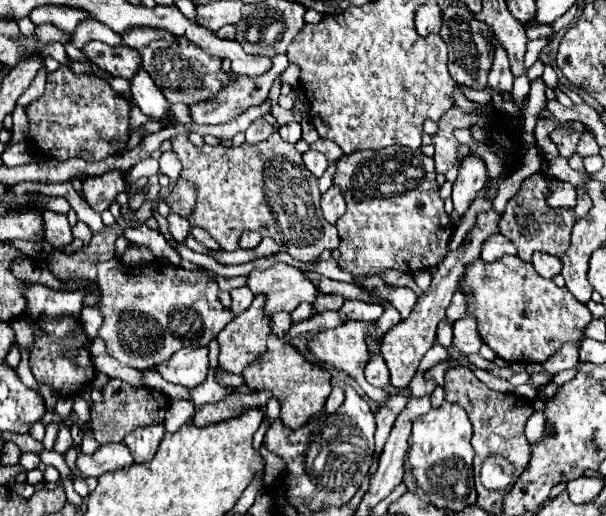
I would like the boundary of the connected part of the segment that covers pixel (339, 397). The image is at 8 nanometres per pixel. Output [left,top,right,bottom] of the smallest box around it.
[325,387,345,413]

